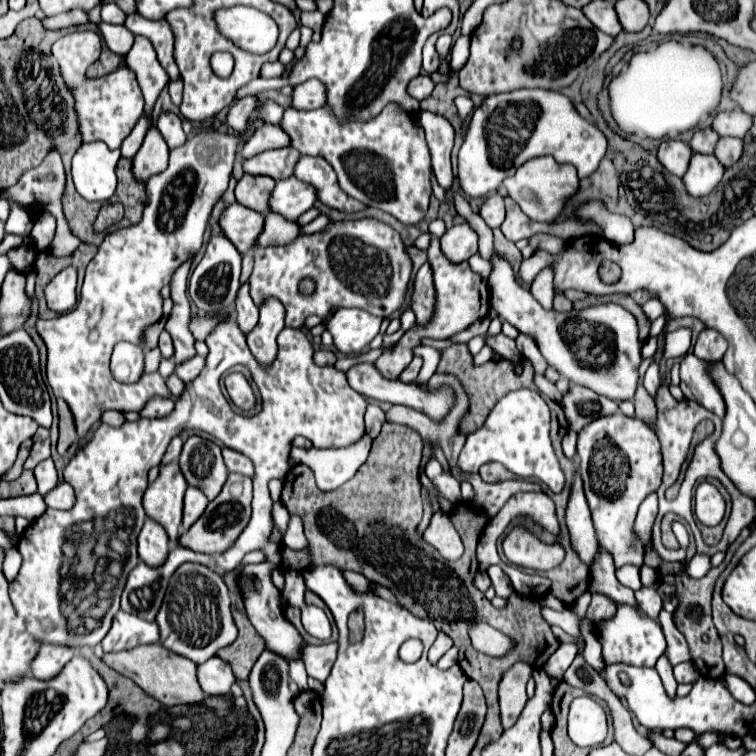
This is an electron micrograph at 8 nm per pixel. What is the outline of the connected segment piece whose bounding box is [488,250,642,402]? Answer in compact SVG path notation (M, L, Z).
M496 250L490 258L490 264L492 272L488 276L488 288L492 308L520 334L532 336L544 360L554 366L560 376L566 376L570 382L590 388L596 394L602 394L614 402L634 398L638 386L638 366L642 358L636 318L628 310L620 308L620 304L614 302L594 304L572 312L546 310L530 294L530 290L518 284L510 262L502 258Z

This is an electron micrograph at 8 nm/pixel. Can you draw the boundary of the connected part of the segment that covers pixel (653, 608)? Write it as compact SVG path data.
M642 586L640 590L634 592L634 598L636 598L638 608L640 608L646 616L650 616L650 618L656 618L656 616L658 616L658 612L660 612L660 608L662 608L662 598L658 596L656 588L644 588L644 586Z

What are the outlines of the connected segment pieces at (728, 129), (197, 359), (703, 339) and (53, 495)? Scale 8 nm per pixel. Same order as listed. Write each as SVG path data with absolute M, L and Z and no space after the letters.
M740 110L718 112L712 122L712 130L718 132L718 136L736 136L736 138L742 138L750 126L752 126L752 116Z
M192 356L192 358L184 360L182 364L178 364L174 374L178 374L178 378L188 384L188 382L192 382L200 374L202 366L204 366L204 358L202 356Z
M706 328L700 332L698 342L694 344L694 354L700 360L714 362L714 360L722 360L726 348L728 348L728 342L724 340L724 336L720 336L720 332L712 328Z
M60 482L56 488L52 488L52 492L44 496L44 502L48 508L58 508L58 510L72 508L72 502L74 502L72 486L66 482Z

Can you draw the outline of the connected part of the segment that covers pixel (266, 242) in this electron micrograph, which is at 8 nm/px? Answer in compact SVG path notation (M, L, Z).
M266 214L262 234L258 236L254 248L258 248L258 246L284 246L296 238L298 238L298 224L296 222L288 222L276 214Z

